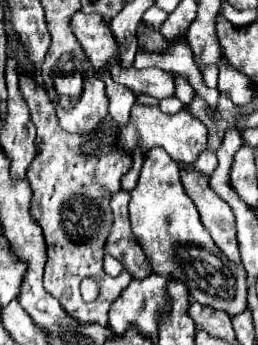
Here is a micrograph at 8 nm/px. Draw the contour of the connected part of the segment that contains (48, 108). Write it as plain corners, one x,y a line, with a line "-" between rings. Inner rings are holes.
25,67
19,77
21,93
29,105
31,121
37,127
35,159
29,165
27,179
33,187
31,215
33,221
43,229
47,243
45,263
45,291
59,299
67,315
79,323
107,325
107,313
111,303
131,283
131,275
123,271
119,277
109,277
103,271
105,239
109,237
109,225
113,225
113,213
109,211
109,199
121,189
121,177
129,171
133,159
125,155
117,143
105,145
91,155
83,153
85,143
95,143
97,135
73,135
61,129
57,123
55,107
47,95
47,89
35,75
27,75
-
85,277
97,277
101,293
93,303
85,303
79,293
79,283

